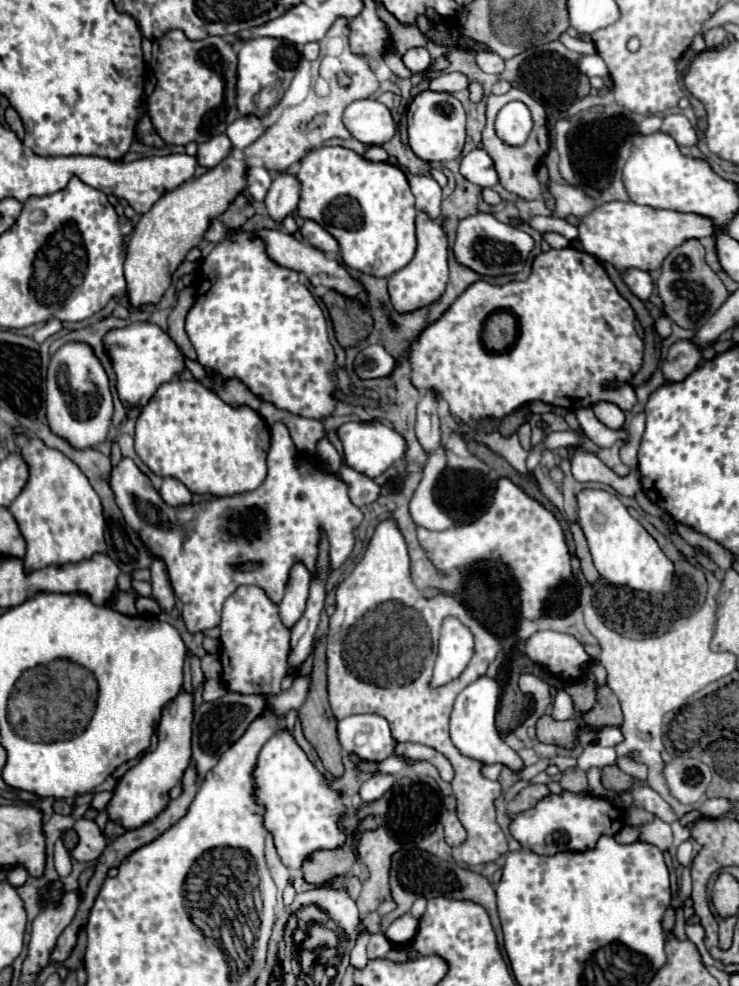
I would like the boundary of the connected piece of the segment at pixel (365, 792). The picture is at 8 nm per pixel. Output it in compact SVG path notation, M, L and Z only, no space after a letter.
M374 775L374 777L370 777L360 787L362 803L370 803L370 801L380 799L392 785L394 785L394 775Z

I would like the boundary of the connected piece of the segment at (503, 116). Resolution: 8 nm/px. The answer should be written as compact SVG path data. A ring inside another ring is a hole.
M512 101L508 103L495 121L495 129L498 136L505 136L507 144L513 146L523 145L533 127L530 111L524 103Z

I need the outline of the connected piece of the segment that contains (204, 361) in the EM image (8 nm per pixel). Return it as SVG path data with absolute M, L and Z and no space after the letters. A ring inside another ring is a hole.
M234 231L228 233L220 243L216 243L216 247L210 251L210 255L206 259L202 259L200 263L200 273L204 277L206 283L200 283L200 291L198 291L198 299L194 301L194 305L190 307L188 315L186 315L186 333L198 353L198 363L218 379L220 385L224 385L230 379L238 379L242 381L258 399L272 403L276 409L300 415L300 417L310 417L310 419L326 419L328 415L334 413L336 409L336 385L338 385L338 377L336 377L336 353L334 347L330 345L328 339L328 323L324 319L324 313L320 309L320 305L316 303L316 299L312 297L312 293L308 291L306 285L302 285L298 281L298 271L292 271L288 267L282 267L278 263L274 263L268 253L266 253L266 243L262 237L258 237L254 231Z

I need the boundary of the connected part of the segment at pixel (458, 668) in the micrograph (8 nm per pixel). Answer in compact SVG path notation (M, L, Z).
M454 617L444 619L432 685L440 687L442 683L456 679L466 669L472 653L474 653L472 631Z

